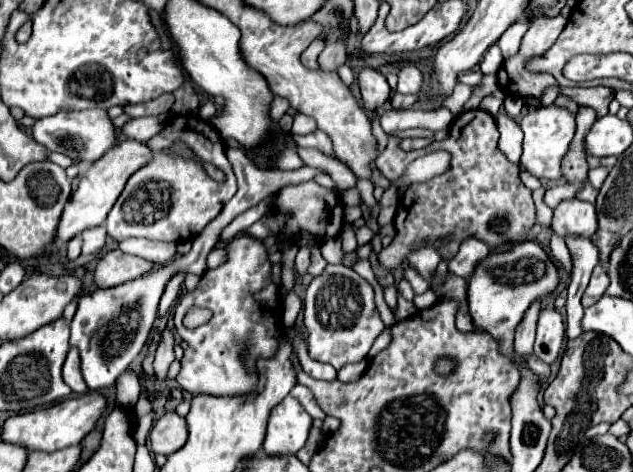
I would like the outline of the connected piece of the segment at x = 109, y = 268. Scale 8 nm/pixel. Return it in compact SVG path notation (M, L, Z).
M116 249L116 251L110 251L108 255L104 255L102 261L96 265L94 281L102 289L116 287L126 281L138 279L138 277L150 273L152 269L154 269L154 263L134 257L134 255L126 255L120 249Z

